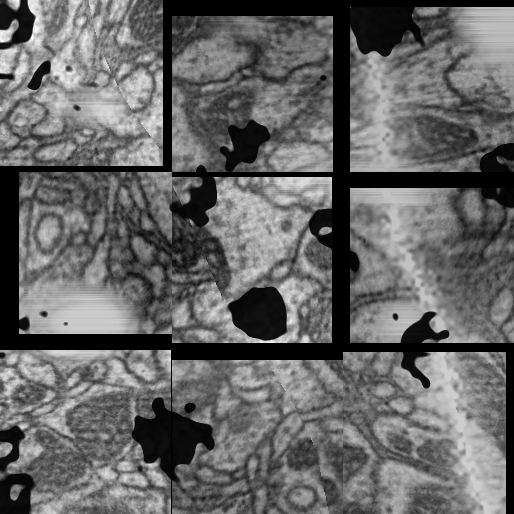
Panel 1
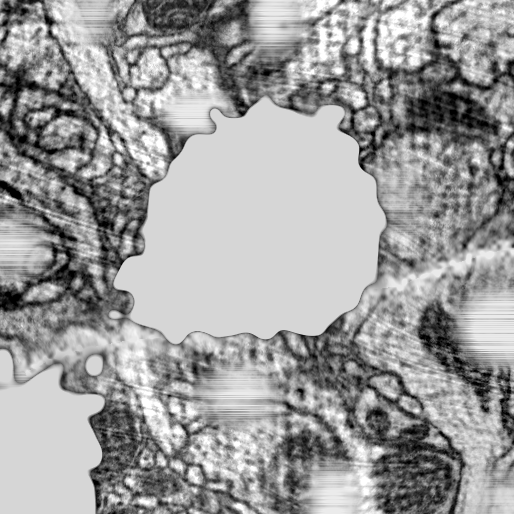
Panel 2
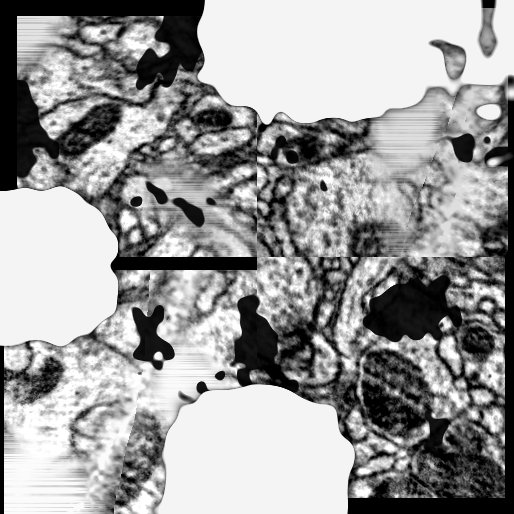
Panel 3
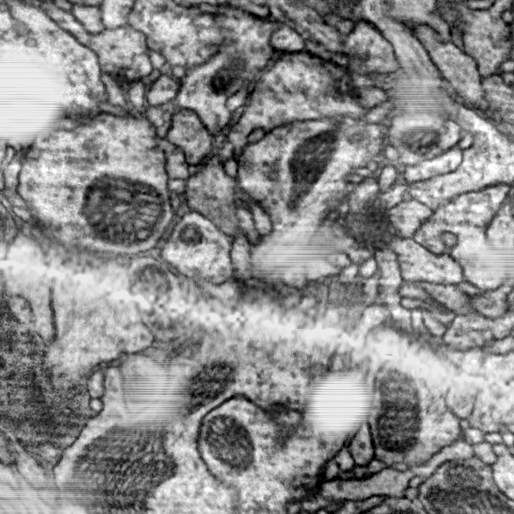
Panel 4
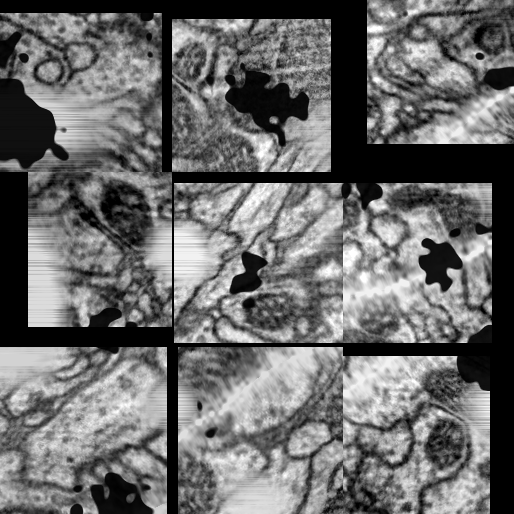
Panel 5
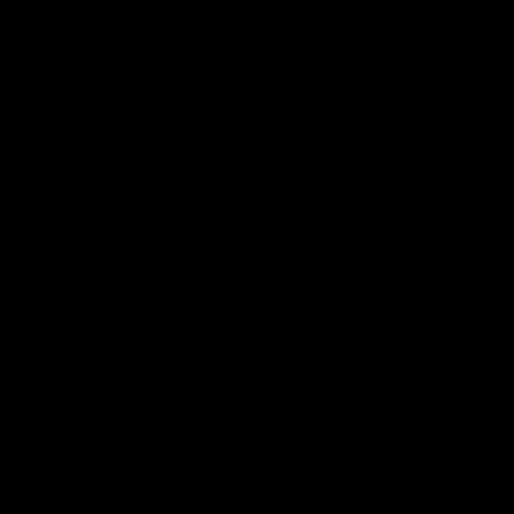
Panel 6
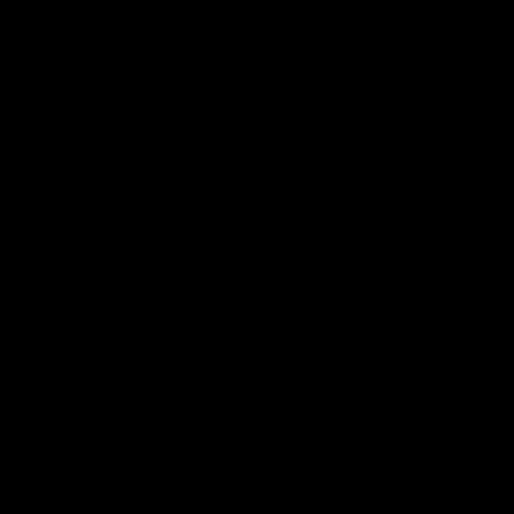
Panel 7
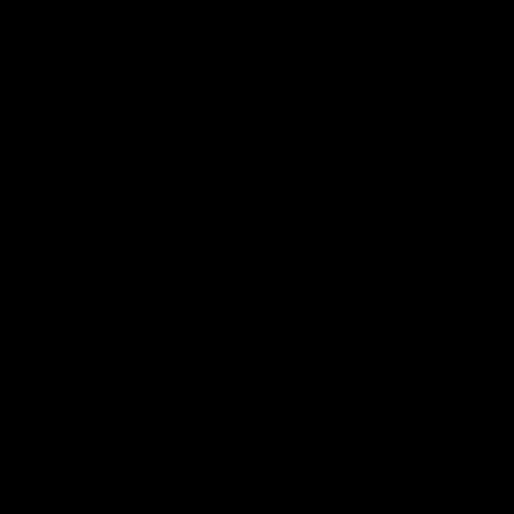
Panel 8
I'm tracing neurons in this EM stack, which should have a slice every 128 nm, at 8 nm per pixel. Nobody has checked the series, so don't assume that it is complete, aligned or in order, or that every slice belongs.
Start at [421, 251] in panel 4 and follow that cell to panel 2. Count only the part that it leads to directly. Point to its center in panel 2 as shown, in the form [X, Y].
[42, 293]

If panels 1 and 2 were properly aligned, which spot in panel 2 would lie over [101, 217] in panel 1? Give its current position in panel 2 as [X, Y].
[90, 253]

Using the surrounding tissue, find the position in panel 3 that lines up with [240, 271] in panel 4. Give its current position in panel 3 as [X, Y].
[491, 249]

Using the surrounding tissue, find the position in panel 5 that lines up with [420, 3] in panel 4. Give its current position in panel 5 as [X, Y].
[261, 189]

